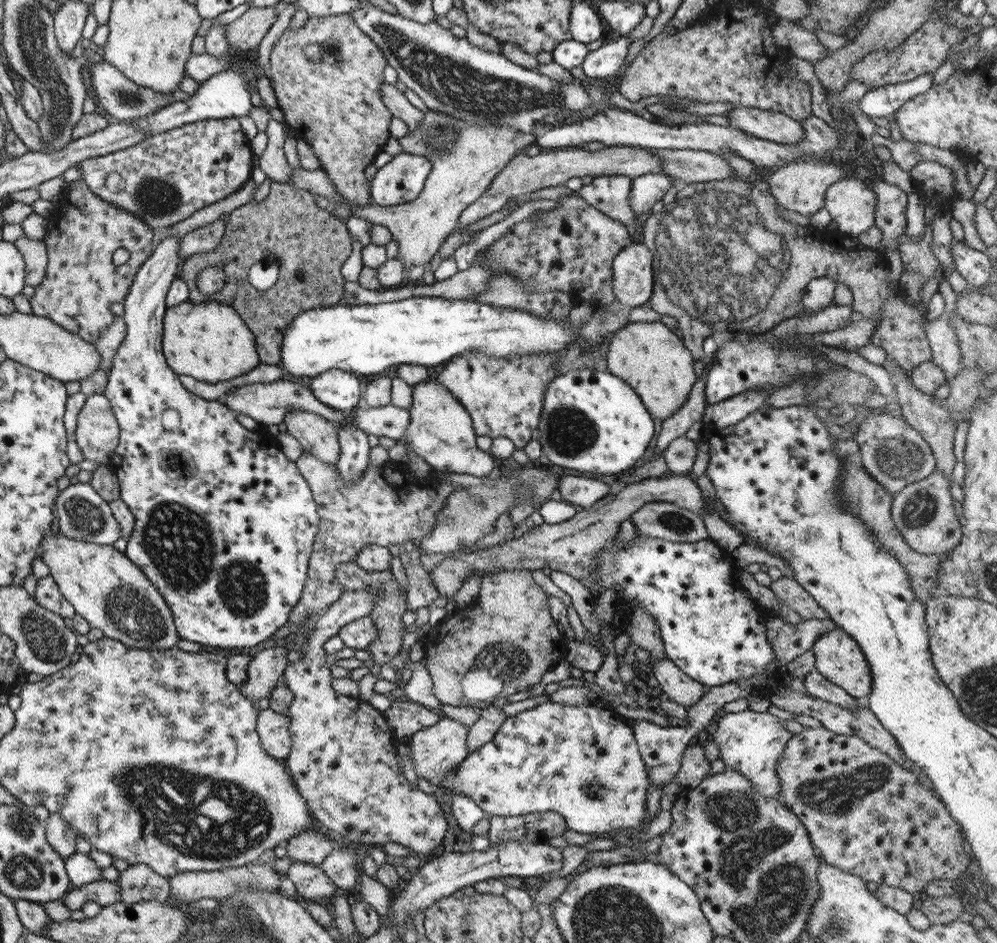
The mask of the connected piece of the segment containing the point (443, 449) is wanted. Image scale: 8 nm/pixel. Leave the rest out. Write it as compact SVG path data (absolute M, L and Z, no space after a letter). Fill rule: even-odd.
M433 373L425 381L413 386L410 423L406 430L406 440L410 448L422 458L433 471L443 473L472 474L486 478L498 464L490 452L484 452L476 445L476 437L470 414L458 400L440 386Z

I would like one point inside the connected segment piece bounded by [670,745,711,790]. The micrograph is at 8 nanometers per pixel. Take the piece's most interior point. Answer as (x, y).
(695, 766)

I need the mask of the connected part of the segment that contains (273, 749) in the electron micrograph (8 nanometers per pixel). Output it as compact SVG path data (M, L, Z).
M272 709L259 711L257 733L263 749L278 761L284 760L291 751L288 713L278 714Z

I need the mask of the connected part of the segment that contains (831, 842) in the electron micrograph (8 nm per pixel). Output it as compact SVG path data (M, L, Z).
M822 726L805 729L799 734L790 737L790 740L783 748L782 756L777 764L781 800L802 821L813 846L820 851L819 856L821 856L821 860L830 866L836 867L836 869L861 877L867 883L886 884L894 888L902 888L908 893L920 892L936 879L957 880L968 874L968 865L971 862L971 858L965 849L965 839L963 838L960 825L952 818L941 799L934 796L934 789L930 790L920 780L920 776L920 772L906 770L886 753L870 746L859 736L838 735Z

